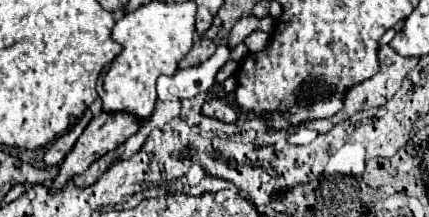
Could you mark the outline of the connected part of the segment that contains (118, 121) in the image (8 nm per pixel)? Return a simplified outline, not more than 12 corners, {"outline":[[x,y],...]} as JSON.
{"outline":[[102,112],[62,160],[50,192],[116,150],[142,122]]}

